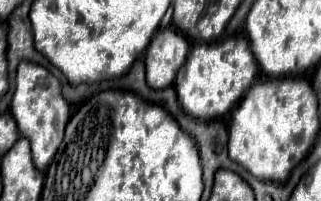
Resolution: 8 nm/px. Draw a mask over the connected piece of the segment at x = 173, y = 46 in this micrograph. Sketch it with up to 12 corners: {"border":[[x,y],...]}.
{"border":[[158,29],[144,61],[152,89],[172,85],[190,43],[176,29]]}

